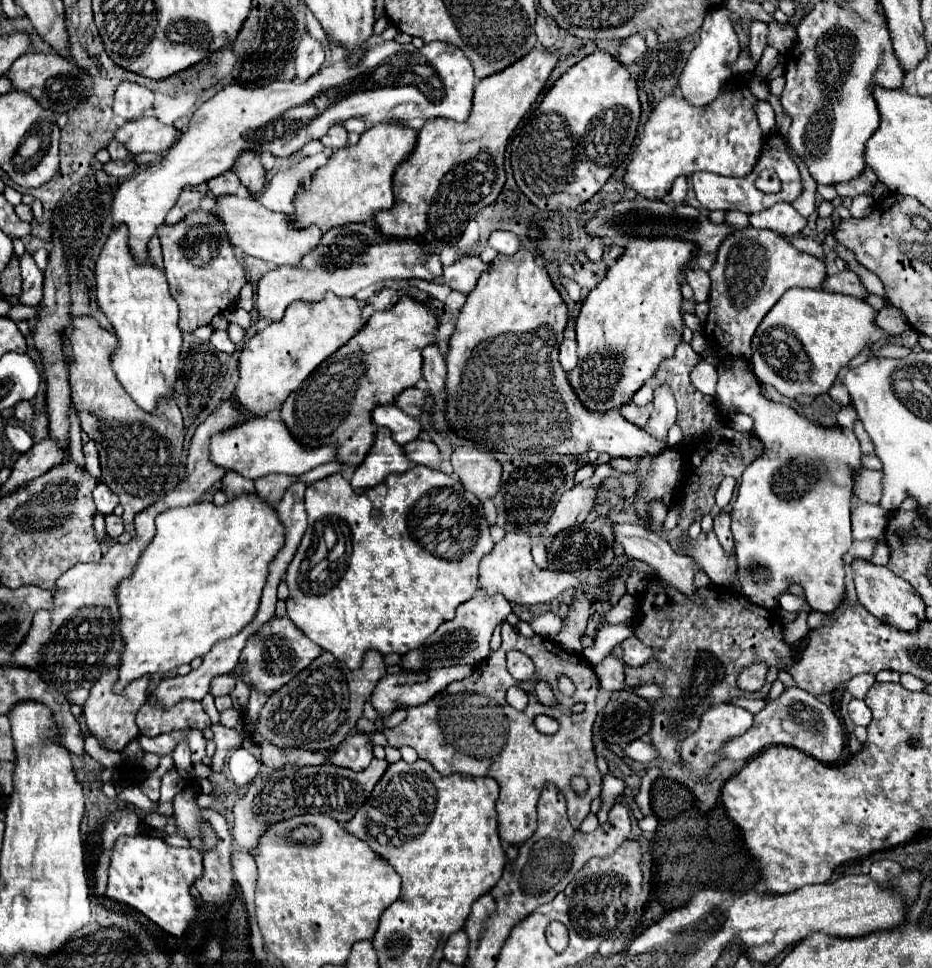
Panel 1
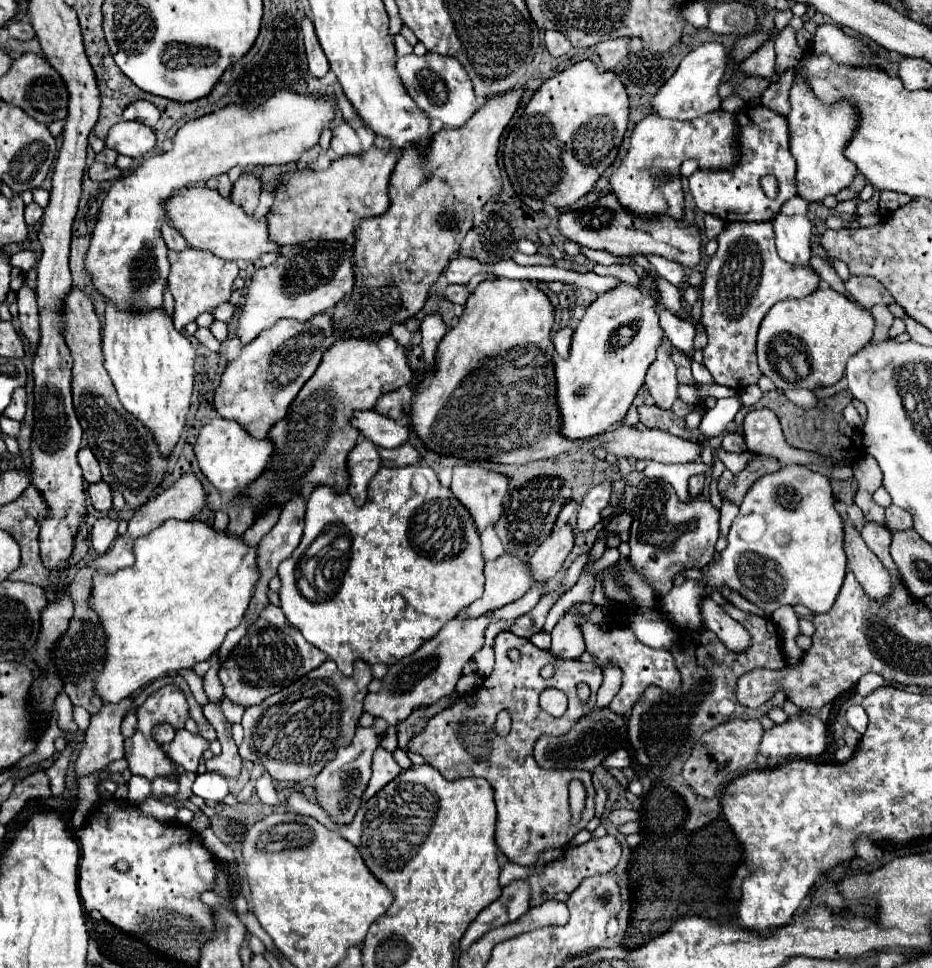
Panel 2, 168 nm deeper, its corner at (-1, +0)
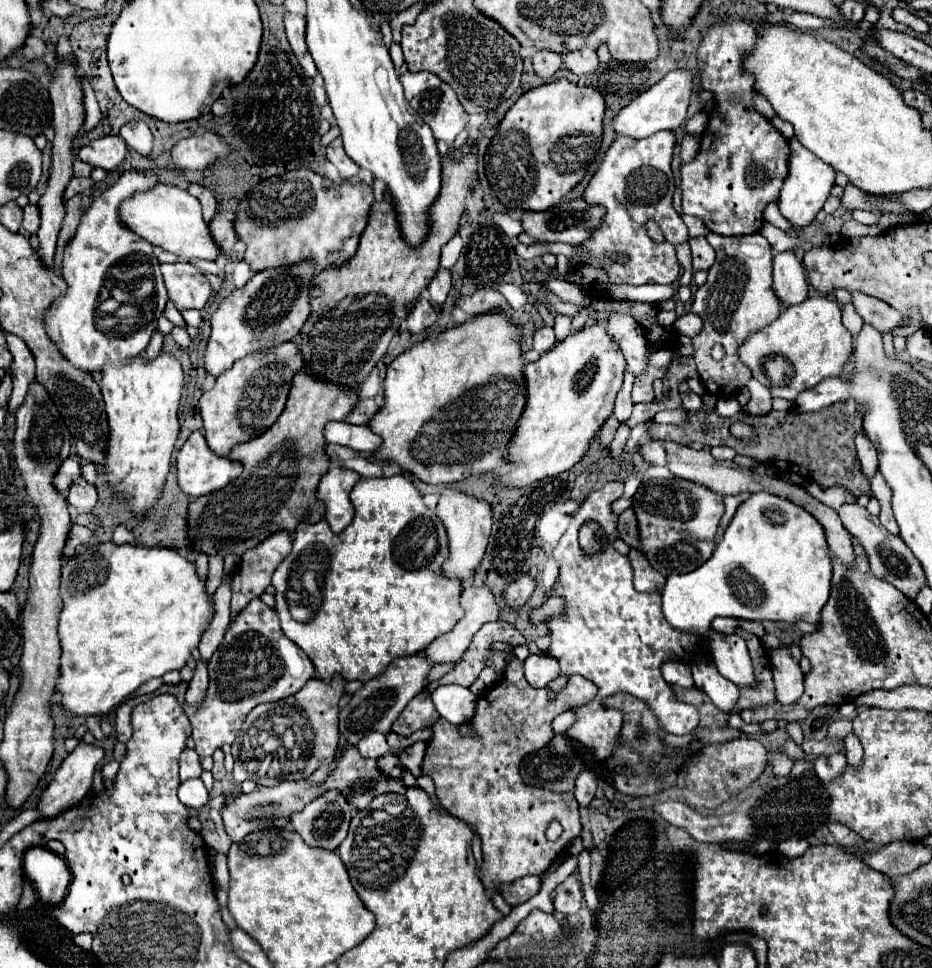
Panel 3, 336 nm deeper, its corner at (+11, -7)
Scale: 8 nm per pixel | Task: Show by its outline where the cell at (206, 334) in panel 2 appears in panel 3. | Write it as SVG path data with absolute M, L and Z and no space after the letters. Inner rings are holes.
M175 326L175 328L171 330L171 336L173 336L173 340L175 340L179 346L183 346L183 348L187 348L187 346L191 344L191 338L189 338L185 326Z

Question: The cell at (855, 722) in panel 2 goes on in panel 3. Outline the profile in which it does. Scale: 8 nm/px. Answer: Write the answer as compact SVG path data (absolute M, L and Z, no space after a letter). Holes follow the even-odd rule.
M853 732L845 738L845 758L851 768L859 768L863 762L863 748L859 738Z

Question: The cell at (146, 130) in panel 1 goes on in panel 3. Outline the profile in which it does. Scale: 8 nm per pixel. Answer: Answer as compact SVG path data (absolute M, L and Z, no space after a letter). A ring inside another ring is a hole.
M103 136L79 148L77 158L87 162L93 168L113 170L117 168L127 154L127 146L119 136Z

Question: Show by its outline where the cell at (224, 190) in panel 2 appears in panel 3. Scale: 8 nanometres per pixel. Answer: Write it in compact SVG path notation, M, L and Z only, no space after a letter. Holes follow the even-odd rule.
M191 184L191 186L189 186L189 194L195 196L195 198L201 202L201 208L203 208L203 220L209 224L211 218L215 216L215 212L217 212L217 202L215 202L213 194L211 194L207 188L199 186L199 184Z

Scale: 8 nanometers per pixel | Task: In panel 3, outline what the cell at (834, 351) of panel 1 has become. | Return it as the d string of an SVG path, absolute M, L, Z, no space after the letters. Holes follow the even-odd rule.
M825 296L807 298L801 304L789 306L783 314L779 314L775 322L755 332L739 348L739 356L751 368L753 378L765 384L771 390L771 396L779 396L785 400L795 400L799 392L819 384L823 378L835 378L841 372L841 366L849 360L851 352L853 338L841 324L841 308L835 300L827 300ZM775 356L775 366L781 366L785 362L791 364L791 378L787 378L783 386L775 386L775 382L767 378L767 360Z

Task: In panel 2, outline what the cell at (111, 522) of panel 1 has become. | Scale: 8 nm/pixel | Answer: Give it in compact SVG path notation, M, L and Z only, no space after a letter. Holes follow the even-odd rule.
M99 517L91 529L91 545L101 555L117 537L117 521L111 517Z

